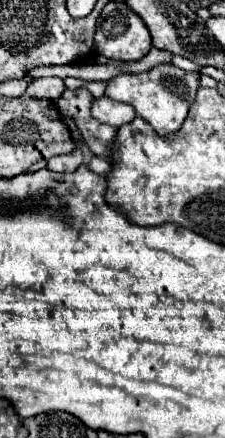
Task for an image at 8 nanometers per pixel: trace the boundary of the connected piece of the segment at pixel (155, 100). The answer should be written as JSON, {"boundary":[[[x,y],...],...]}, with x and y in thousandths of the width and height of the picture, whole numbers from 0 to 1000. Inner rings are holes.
{"boundary":[[[720,144],[640,167],[542,167],[498,176],[471,199],[471,221],[587,240],[604,249],[604,263],[649,272],[702,308],[747,313],[809,290],[889,199],[880,180],[889,171],[876,164],[818,162],[764,144]]]}

